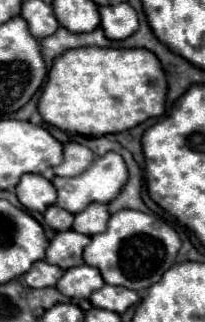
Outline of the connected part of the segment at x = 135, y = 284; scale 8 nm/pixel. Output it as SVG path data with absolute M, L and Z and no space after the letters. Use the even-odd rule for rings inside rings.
M123 209L111 215L107 229L103 233L91 237L91 243L83 251L83 259L87 265L93 265L101 271L105 283L143 291L149 285L157 283L165 269L169 269L175 263L179 249L181 239L177 231L163 219L141 211Z

